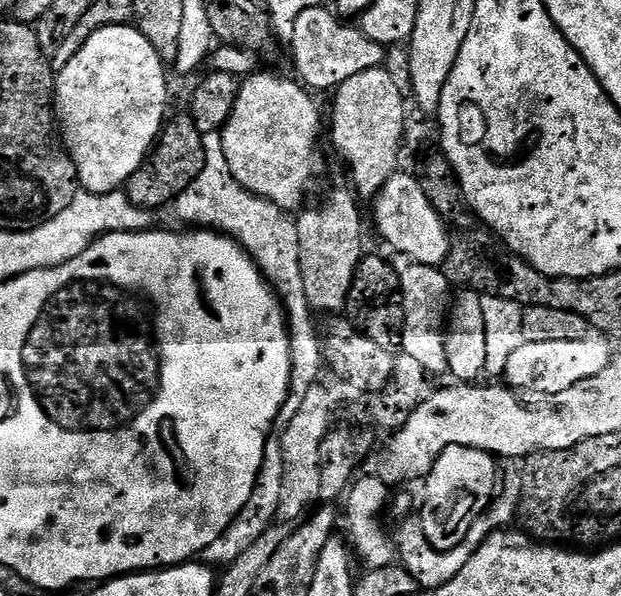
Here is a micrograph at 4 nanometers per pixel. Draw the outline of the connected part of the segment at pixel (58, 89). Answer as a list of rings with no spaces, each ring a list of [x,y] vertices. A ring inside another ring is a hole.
[[[128,24],[125,26],[101,28],[97,32],[93,32],[93,36],[89,36],[89,40],[83,45],[81,52],[77,52],[77,56],[73,56],[73,60],[69,60],[69,64],[65,64],[65,68],[58,71],[53,95],[53,109],[57,119],[57,129],[62,137],[63,145],[67,148],[67,153],[71,155],[73,164],[77,168],[79,185],[86,193],[116,193],[120,188],[126,187],[128,180],[132,178],[132,176],[143,167],[143,163],[147,161],[165,126],[165,119],[168,117],[167,74],[163,69],[165,69],[165,63],[163,59],[159,57],[159,53],[153,48],[151,41],[149,41],[134,25]]]

